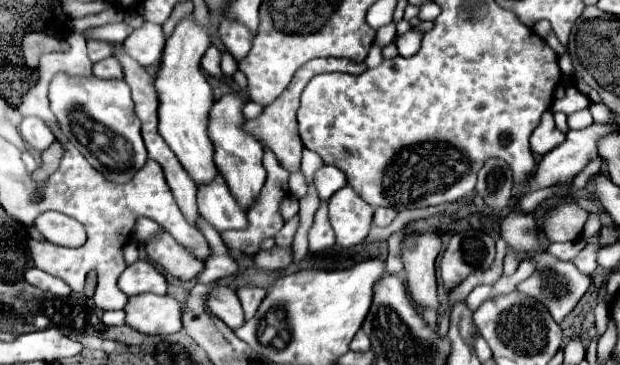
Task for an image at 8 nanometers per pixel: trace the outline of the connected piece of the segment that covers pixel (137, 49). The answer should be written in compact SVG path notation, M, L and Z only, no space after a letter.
M145 23L123 41L123 53L135 59L139 65L151 65L161 57L165 35L159 25Z

